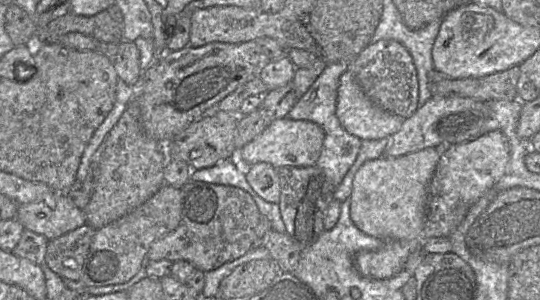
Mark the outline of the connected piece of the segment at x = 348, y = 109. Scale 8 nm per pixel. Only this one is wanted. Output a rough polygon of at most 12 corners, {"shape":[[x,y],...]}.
{"shape":[[349,68],[340,77],[336,116],[363,140],[391,137],[404,118],[375,105]]}

